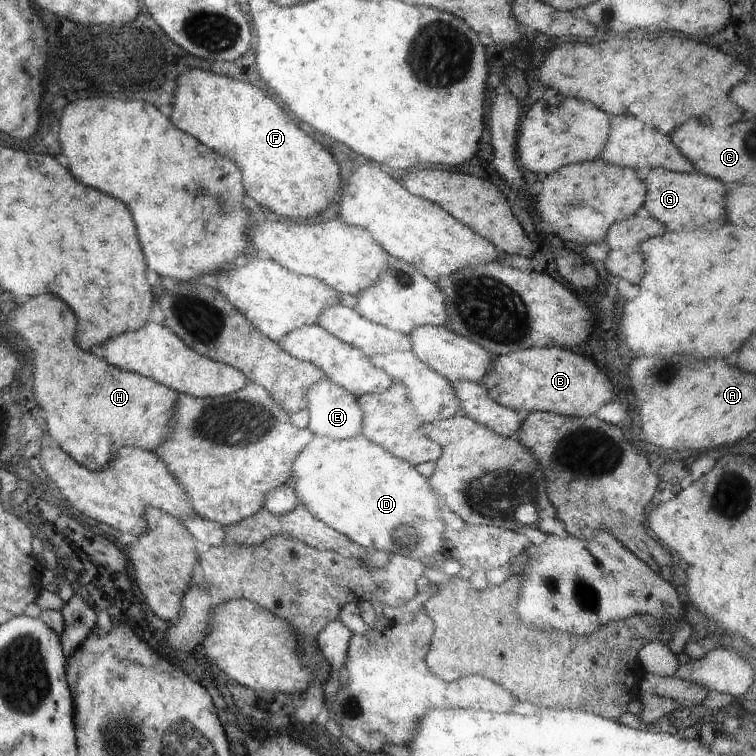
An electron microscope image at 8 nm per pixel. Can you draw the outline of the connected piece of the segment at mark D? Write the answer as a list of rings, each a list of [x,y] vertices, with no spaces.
[[[314,435],[292,464],[292,476],[288,484],[294,488],[298,502],[304,504],[314,518],[365,549],[384,550],[392,557],[401,554],[417,561],[442,552],[447,531],[444,518],[440,515],[444,502],[430,488],[428,478],[420,478],[420,474],[408,462],[394,458],[384,448],[364,438],[360,435],[338,440]]]

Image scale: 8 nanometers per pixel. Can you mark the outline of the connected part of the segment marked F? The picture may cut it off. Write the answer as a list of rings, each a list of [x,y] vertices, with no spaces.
[[[188,70],[176,78],[176,94],[170,120],[182,132],[192,134],[196,140],[212,148],[218,156],[230,158],[242,172],[242,184],[248,196],[252,196],[264,208],[290,218],[310,218],[324,212],[338,192],[338,164],[334,158],[308,134],[298,130],[296,122],[260,88],[244,82],[230,80],[206,70]]]

